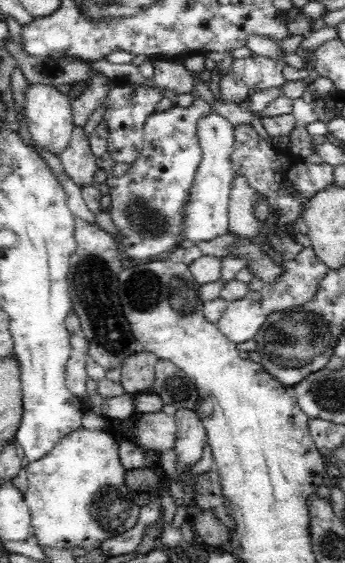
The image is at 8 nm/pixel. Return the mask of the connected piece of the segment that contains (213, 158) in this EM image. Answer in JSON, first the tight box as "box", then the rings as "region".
{"box":[182,113,234,243],"region":[[[208,113],[206,117],[200,119],[196,127],[198,142],[202,147],[202,160],[194,177],[190,199],[184,205],[182,226],[184,226],[184,240],[198,243],[211,241],[228,233],[227,214],[234,172],[228,159],[233,145],[233,125],[218,113]]]}

